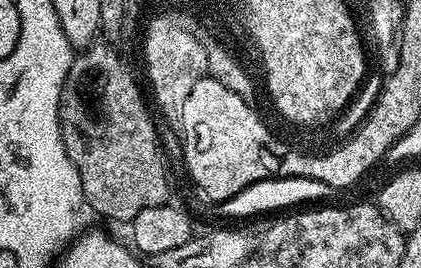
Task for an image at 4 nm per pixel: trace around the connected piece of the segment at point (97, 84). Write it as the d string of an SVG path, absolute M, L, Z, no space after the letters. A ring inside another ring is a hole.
M96 42L72 59L61 90L59 125L92 213L130 222L141 210L168 203L171 188L159 153L159 132L117 49Z

